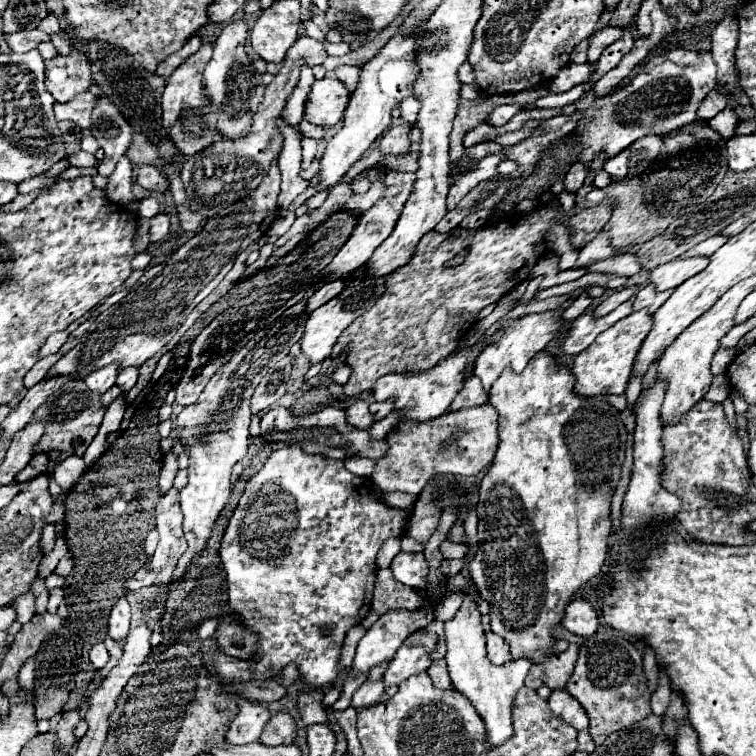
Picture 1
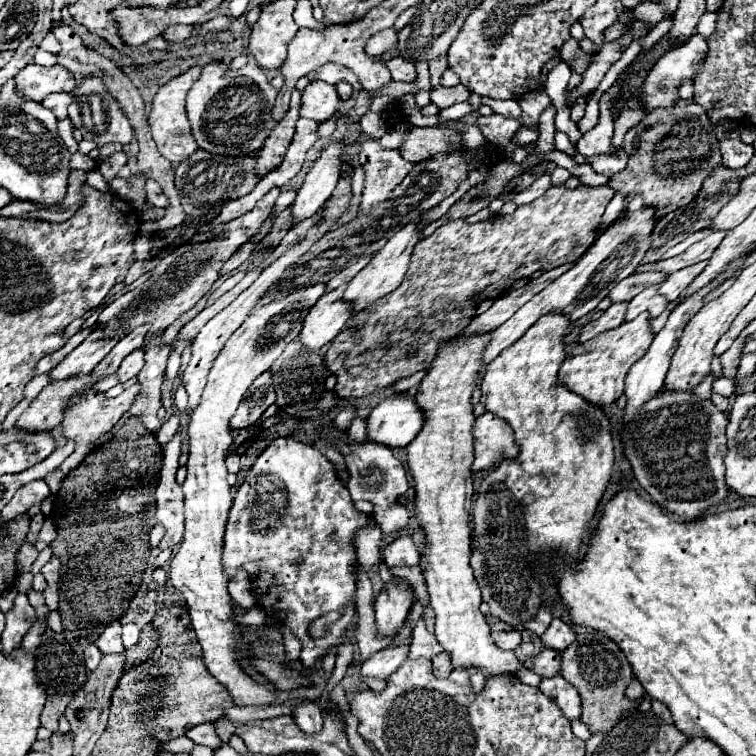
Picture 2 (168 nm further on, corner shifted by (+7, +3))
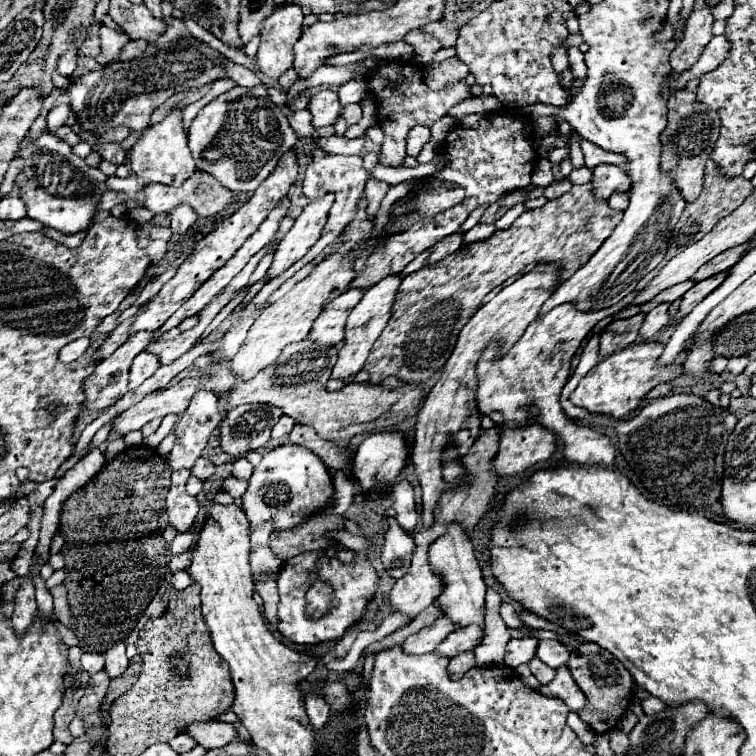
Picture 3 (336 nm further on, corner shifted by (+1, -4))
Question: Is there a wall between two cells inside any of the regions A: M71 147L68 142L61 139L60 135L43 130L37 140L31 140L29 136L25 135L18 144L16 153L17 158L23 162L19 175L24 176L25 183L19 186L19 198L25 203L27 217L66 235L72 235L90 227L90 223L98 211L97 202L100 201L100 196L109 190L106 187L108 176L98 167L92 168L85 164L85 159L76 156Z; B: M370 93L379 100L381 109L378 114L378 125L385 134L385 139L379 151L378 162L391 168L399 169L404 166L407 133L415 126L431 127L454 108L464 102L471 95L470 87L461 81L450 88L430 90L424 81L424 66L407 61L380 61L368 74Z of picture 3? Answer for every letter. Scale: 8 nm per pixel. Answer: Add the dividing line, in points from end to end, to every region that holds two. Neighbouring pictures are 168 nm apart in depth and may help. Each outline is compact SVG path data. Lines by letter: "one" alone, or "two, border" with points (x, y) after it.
A: one
B: one

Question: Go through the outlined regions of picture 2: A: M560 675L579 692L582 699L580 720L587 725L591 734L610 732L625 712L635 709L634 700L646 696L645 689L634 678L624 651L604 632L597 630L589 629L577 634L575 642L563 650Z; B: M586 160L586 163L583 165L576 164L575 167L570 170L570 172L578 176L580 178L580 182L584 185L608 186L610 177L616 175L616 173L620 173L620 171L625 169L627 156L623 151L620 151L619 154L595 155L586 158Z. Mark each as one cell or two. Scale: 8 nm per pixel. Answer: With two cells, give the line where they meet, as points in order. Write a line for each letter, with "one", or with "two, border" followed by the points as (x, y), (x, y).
A: two, border (633, 677), (624, 690), (624, 694), (633, 700)
B: two, border (586, 163), (596, 172), (609, 177)

